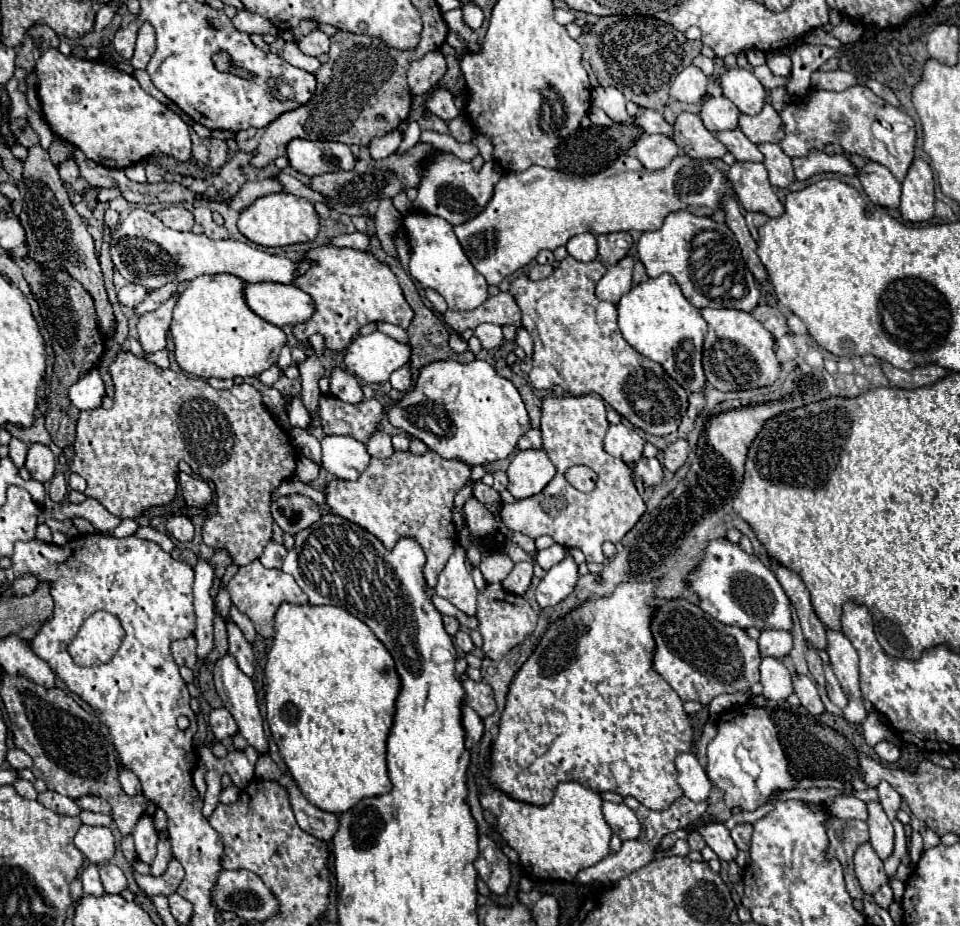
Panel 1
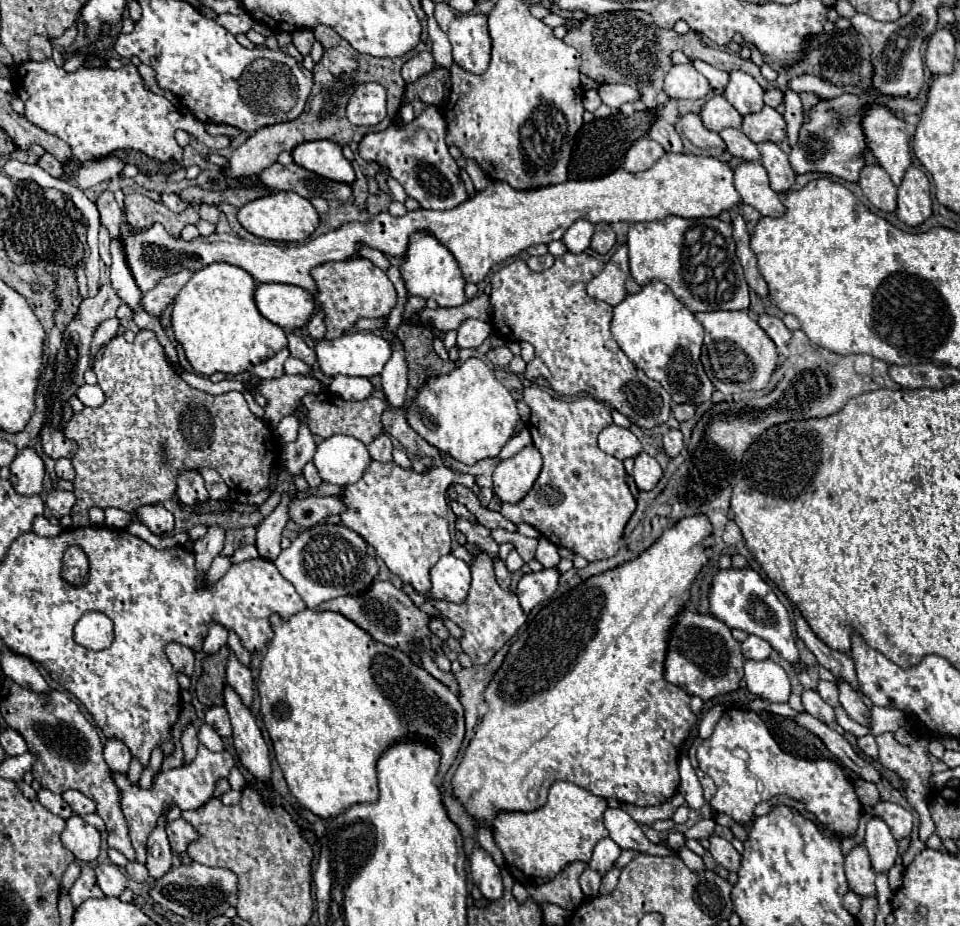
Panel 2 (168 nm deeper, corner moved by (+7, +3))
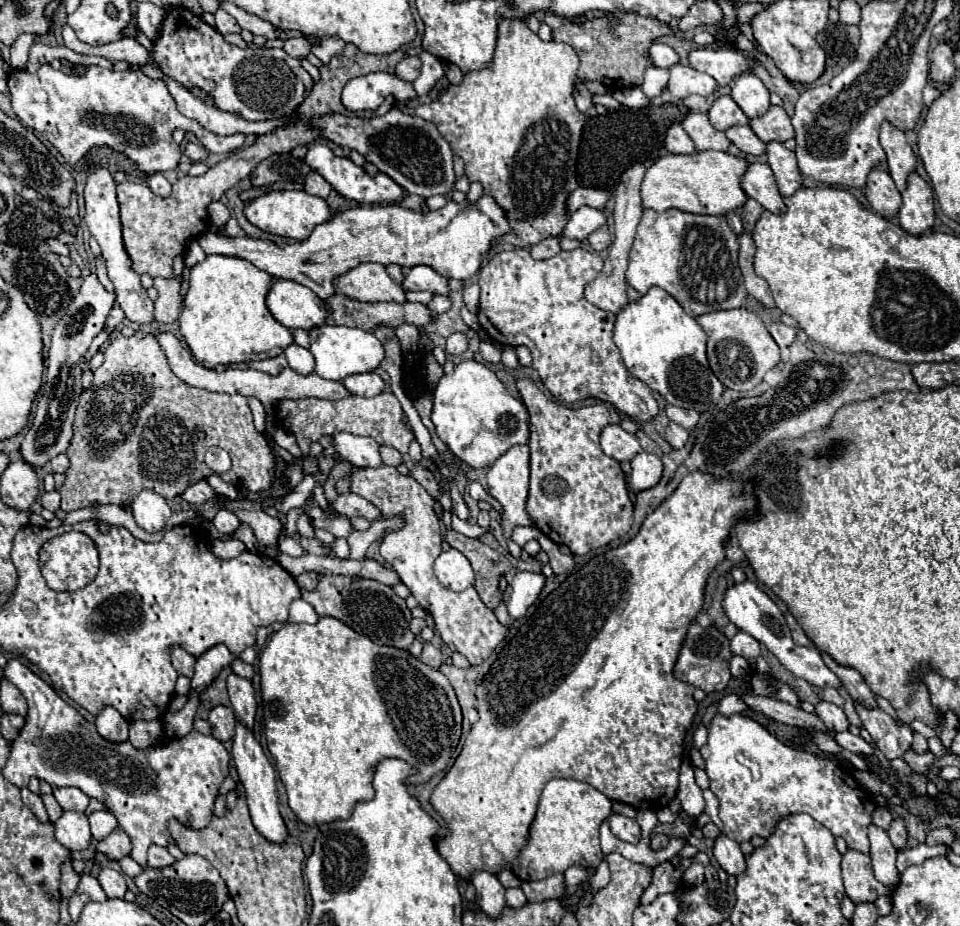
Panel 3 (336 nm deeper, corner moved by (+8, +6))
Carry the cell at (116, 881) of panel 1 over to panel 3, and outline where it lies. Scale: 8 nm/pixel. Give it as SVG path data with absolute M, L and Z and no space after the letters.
M104 866L98 872L98 882L104 888L104 892L106 892L108 898L124 898L126 880L124 880L124 874L122 872Z

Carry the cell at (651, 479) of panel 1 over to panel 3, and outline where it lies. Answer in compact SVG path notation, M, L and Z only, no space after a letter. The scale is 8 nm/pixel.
M640 452L632 460L632 474L630 474L630 488L634 492L648 490L658 484L662 476L662 462L658 456Z

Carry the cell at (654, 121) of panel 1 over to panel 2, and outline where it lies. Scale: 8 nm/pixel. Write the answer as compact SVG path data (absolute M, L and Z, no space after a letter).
M657 119L653 125L651 125L651 131L649 131L649 137L653 141L657 141L665 151L669 153L683 153L683 143L681 143L681 137L679 133L675 131L673 125L669 125L665 119Z

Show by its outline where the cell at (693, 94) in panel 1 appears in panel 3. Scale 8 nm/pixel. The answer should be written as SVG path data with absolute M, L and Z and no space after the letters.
M674 64L670 68L670 80L668 80L668 90L676 98L686 98L690 94L700 94L700 96L710 96L716 90L716 80L700 70L694 70L692 66L682 66Z

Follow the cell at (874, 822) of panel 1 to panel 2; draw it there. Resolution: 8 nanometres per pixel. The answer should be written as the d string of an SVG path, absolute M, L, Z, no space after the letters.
M871 819L867 823L867 835L863 845L871 855L871 865L875 873L887 873L897 859L897 841L893 839L889 827L881 819Z

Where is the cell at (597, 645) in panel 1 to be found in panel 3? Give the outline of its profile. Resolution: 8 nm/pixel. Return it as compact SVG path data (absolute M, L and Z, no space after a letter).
M702 472L688 474L676 492L666 498L652 514L646 516L640 532L624 546L618 546L614 550L608 550L602 556L592 558L586 566L576 570L576 574L570 574L554 592L550 592L544 600L538 601L534 614L520 620L516 634L504 644L502 652L494 660L490 672L476 688L478 698L478 714L480 720L472 726L460 756L456 758L454 766L448 770L444 780L436 786L430 802L436 808L436 812L446 820L448 832L438 836L438 852L442 858L450 864L452 872L462 878L470 878L476 870L488 870L492 874L498 874L502 868L506 868L518 852L526 846L528 840L528 828L534 820L540 792L546 786L546 782L554 778L574 778L580 782L586 782L606 794L610 800L624 802L628 806L634 806L636 810L660 810L666 808L674 798L678 790L678 772L680 772L680 756L682 756L682 744L688 726L694 720L696 714L696 702L692 698L694 686L680 682L674 678L674 662L678 658L680 646L684 642L686 630L690 622L696 618L696 614L702 610L704 604L704 586L708 574L714 570L718 562L724 560L724 540L734 530L734 524L742 516L754 516L756 514L756 500L752 496L750 482L744 482L740 476L732 476L730 480L714 480L712 476L704 476Z

